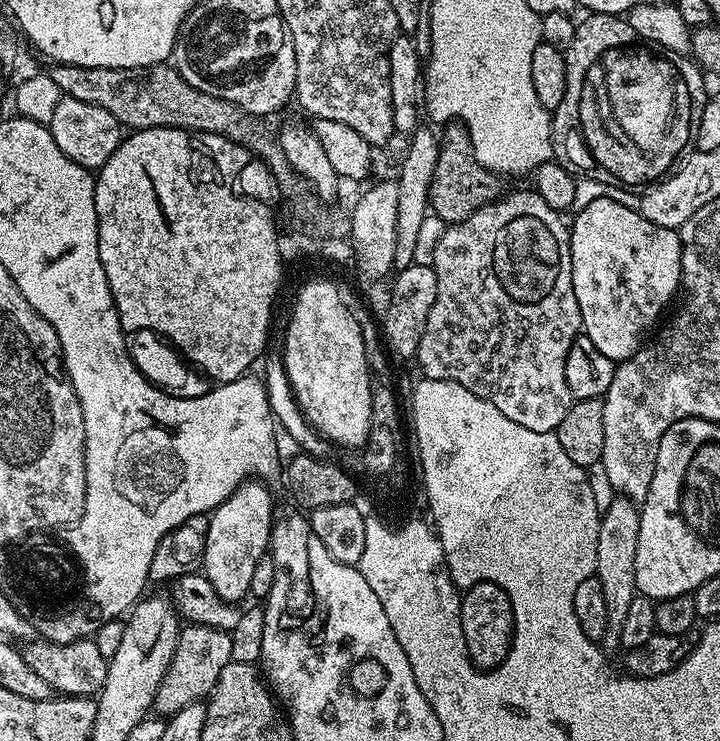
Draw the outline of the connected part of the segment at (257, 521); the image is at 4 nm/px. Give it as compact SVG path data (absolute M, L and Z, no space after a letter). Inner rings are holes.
M256 478L239 484L236 492L213 508L208 516L202 575L224 600L240 602L243 596L249 595L254 569L269 551L274 515L268 487L267 483Z

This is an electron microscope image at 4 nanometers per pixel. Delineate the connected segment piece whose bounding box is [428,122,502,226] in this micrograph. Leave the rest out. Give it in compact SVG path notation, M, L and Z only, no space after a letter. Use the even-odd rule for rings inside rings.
M452 122L443 129L440 157L433 171L432 184L428 187L428 198L431 211L436 211L445 225L461 224L466 218L473 216L482 206L492 204L502 195L501 177L495 172L486 170L474 158L474 146L468 137L468 129L459 123ZM444 132L444 134L443 134Z

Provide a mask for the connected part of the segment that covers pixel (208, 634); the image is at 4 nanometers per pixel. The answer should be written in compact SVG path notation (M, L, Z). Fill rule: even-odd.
M201 624L181 627L174 658L170 658L170 666L166 666L166 674L162 674L162 683L158 685L158 694L154 694L152 712L167 718L178 714L182 706L203 701L216 685L218 674L222 674L224 667L231 663L230 632Z

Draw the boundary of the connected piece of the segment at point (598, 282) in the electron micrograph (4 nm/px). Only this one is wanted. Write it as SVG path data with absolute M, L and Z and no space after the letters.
M603 196L594 202L590 202L585 208L579 209L575 215L576 221L571 221L568 241L570 242L570 262L572 263L574 298L578 298L578 310L580 311L583 335L588 336L590 342L594 342L594 346L598 346L598 350L602 350L602 354L606 354L606 358L610 358L614 362L628 360L645 343L646 337L649 335L647 332L651 330L652 323L663 314L664 307L672 300L672 295L674 295L675 292L677 295L677 292L681 289L680 271L682 270L682 246L680 245L679 231L675 228L658 226L654 222L647 220L636 208L627 208L622 202L612 200L608 196Z

